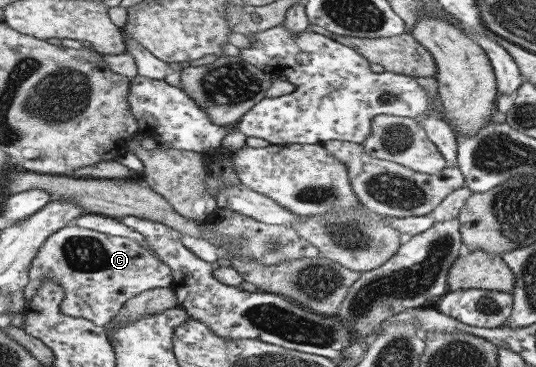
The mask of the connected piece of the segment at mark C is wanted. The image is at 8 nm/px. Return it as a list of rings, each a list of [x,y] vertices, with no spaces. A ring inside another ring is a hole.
[[[71,224],[50,234],[32,258],[28,270],[30,282],[25,286],[25,305],[29,305],[41,289],[41,279],[47,277],[53,283],[61,284],[65,291],[60,307],[63,314],[85,318],[105,328],[131,298],[152,289],[170,287],[173,282],[171,273],[169,266],[130,238]]]

